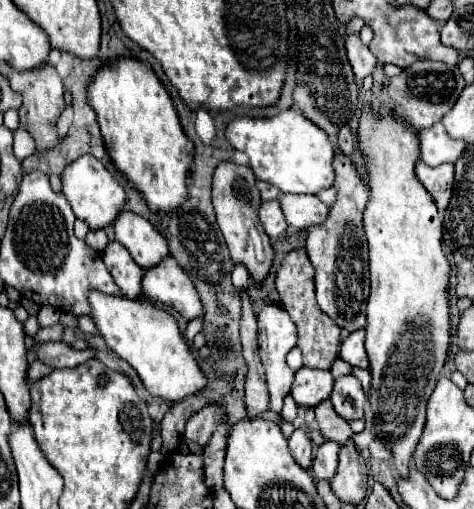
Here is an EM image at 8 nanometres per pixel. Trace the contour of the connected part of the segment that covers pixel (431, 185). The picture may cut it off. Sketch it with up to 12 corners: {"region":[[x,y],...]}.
{"region":[[416,163],[416,177],[432,195],[440,215],[452,197],[450,163]]}

